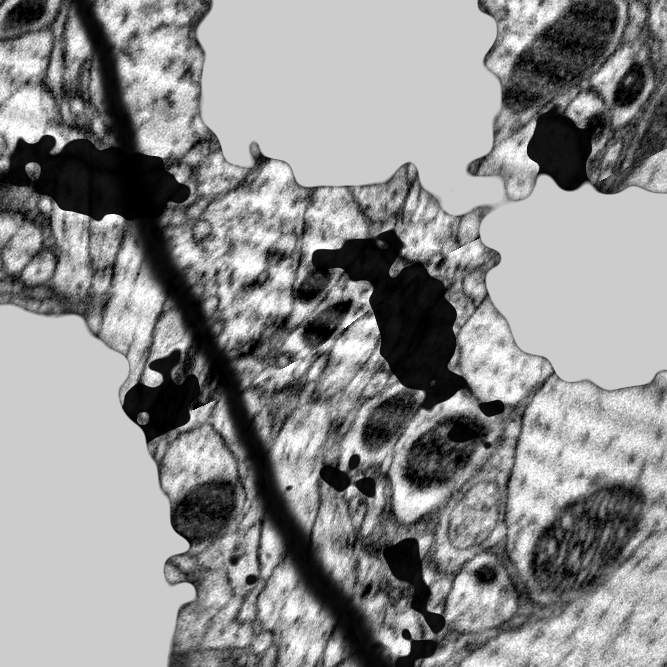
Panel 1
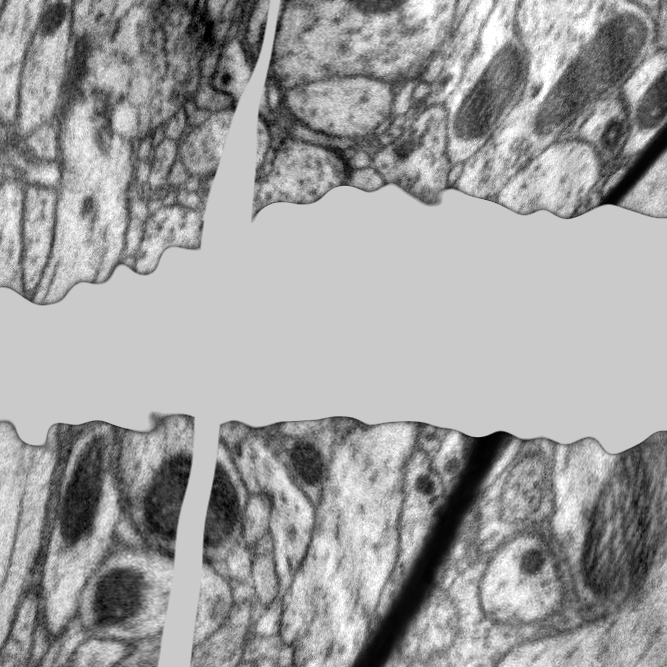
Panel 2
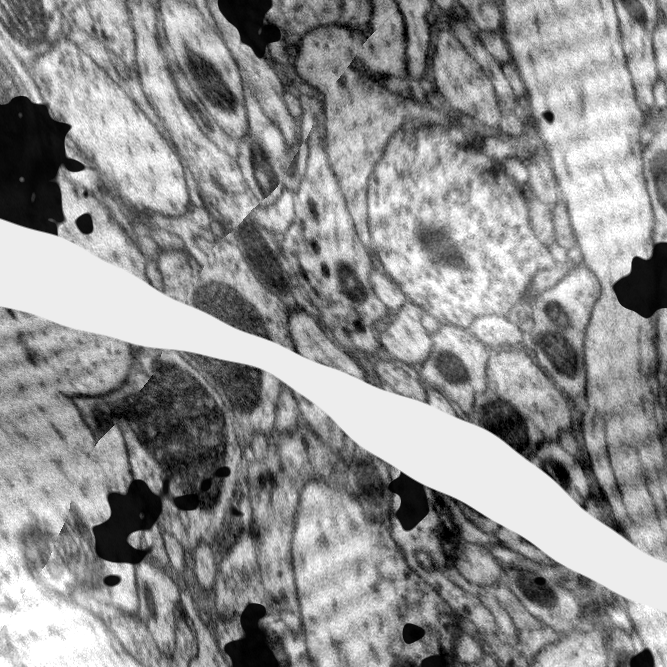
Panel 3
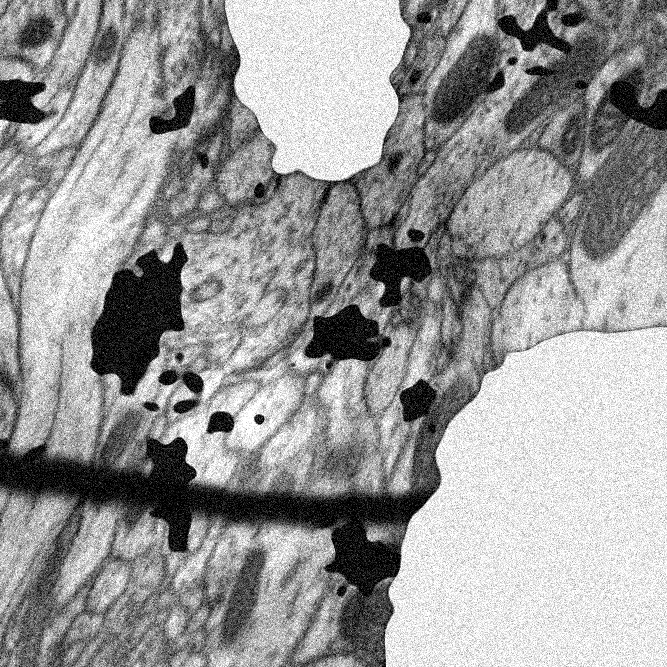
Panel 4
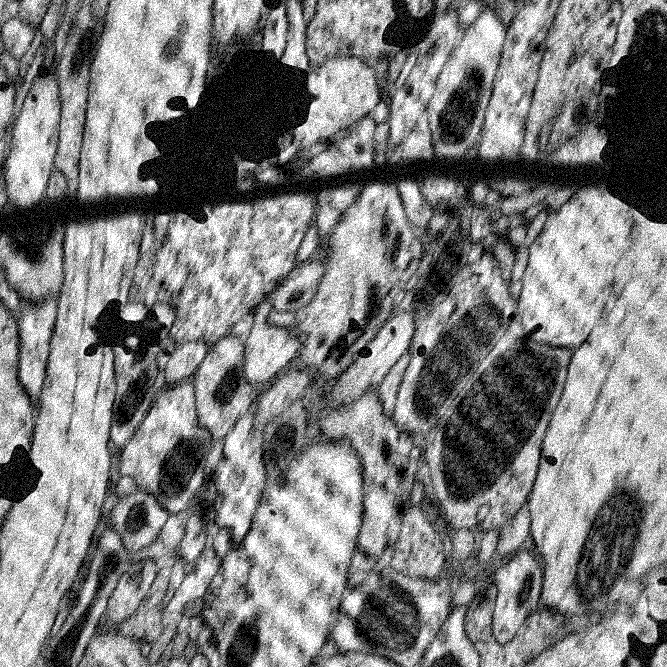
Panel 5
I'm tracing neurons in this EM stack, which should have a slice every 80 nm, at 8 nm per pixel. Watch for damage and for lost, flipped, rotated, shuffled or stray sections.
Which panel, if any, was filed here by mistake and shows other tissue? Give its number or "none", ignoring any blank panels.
none

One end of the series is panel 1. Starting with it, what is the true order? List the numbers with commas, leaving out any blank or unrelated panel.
1, 2, 4, 5, 3

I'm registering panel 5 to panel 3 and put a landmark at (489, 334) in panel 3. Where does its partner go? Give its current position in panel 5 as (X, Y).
(193, 356)

